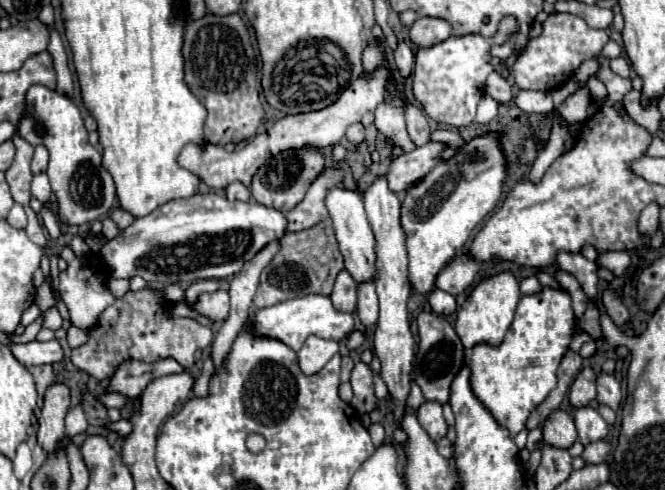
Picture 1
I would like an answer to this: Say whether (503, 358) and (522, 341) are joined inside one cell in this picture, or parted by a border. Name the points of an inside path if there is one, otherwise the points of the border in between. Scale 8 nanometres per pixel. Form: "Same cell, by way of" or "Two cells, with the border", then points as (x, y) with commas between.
Same cell, by way of (504, 353)

